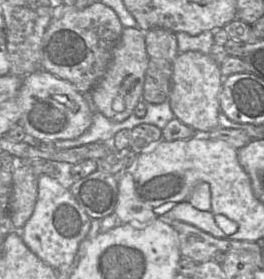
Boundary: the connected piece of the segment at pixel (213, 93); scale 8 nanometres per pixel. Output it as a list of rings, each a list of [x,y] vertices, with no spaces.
[[[198,51],[179,53],[172,63],[169,103],[175,118],[195,132],[206,133],[219,126],[221,112],[219,95],[224,77],[220,65],[210,56]]]

